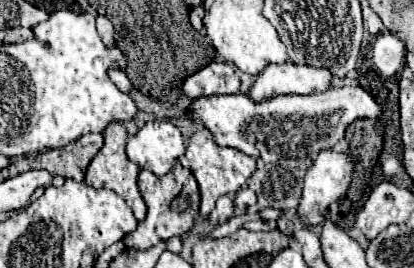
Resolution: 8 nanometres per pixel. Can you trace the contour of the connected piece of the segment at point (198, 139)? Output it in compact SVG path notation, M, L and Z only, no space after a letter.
M199 128L191 138L189 138L189 146L185 156L181 156L180 163L187 166L197 184L199 184L199 192L201 192L201 216L209 216L209 212L215 208L215 200L223 194L233 194L237 192L241 186L245 186L245 182L249 180L249 176L255 170L255 158L235 150L235 148L221 148L213 142L213 136L207 128Z

